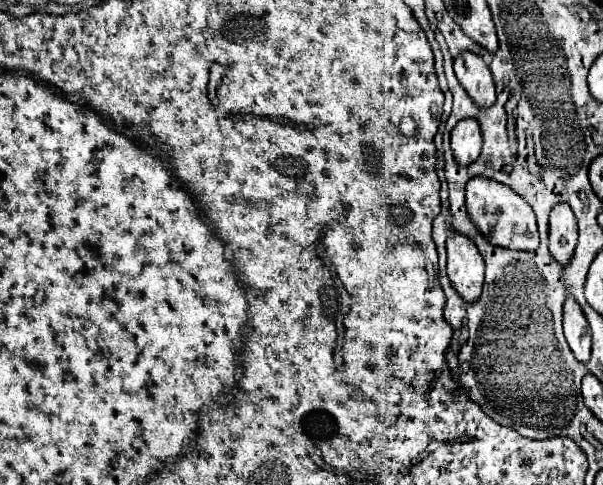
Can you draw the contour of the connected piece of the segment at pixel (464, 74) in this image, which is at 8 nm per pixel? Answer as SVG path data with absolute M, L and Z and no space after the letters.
M470 51L460 53L454 59L454 73L460 81L460 85L466 89L468 97L478 107L492 107L496 101L496 89L494 79L480 55L474 55Z

